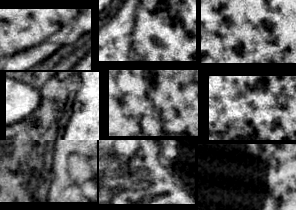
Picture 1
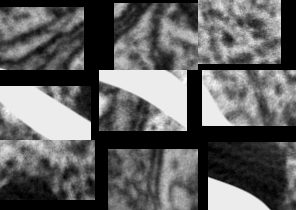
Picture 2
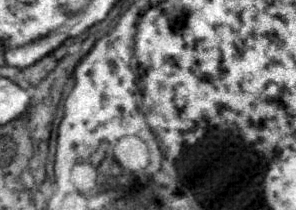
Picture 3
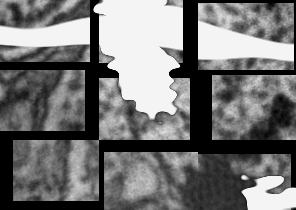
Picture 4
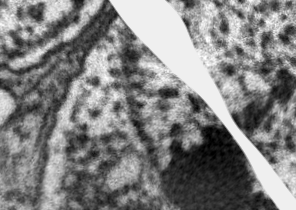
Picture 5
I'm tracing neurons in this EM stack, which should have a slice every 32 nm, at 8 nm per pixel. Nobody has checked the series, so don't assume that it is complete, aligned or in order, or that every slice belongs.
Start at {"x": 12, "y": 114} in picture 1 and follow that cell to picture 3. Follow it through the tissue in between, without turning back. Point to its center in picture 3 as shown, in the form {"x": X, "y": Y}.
{"x": 0, "y": 102}

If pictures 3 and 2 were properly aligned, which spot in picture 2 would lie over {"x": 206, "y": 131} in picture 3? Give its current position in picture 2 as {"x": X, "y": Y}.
{"x": 13, "y": 178}

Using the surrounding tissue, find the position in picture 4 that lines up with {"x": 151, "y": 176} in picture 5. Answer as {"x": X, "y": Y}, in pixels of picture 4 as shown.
{"x": 170, "y": 191}

